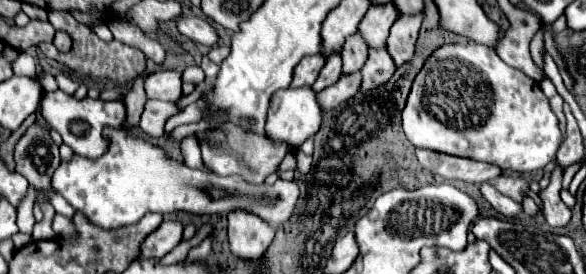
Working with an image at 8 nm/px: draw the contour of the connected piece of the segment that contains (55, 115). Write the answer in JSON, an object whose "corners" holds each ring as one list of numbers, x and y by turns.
{"corners":[[61,90,43,94,41,114,43,114,45,122,63,136,63,142,69,144,73,148,73,152,77,152,81,156,89,156,89,158,97,158,97,156,101,156,101,152,105,152,105,140,101,136,103,126,119,128,125,122,123,102,119,102,119,100,103,102,103,100,91,100,91,98,75,100,73,96,65,96,65,92,61,92]]}

